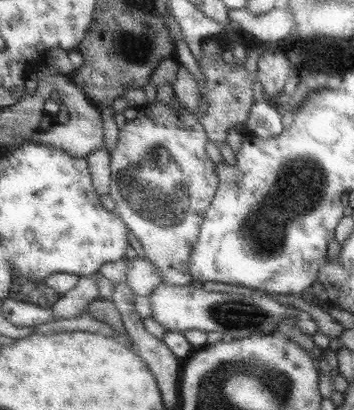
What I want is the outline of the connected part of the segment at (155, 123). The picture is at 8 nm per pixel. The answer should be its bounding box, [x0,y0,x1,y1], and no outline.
[107,96,221,286]

